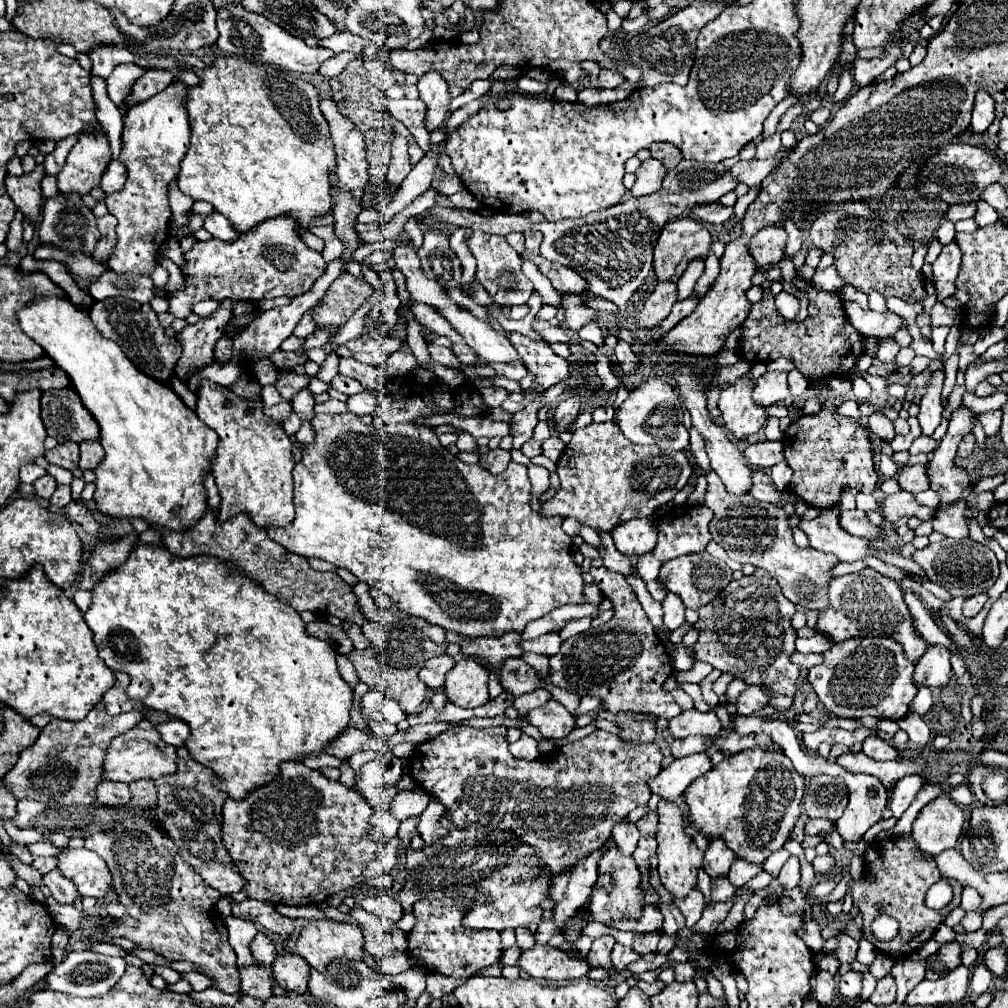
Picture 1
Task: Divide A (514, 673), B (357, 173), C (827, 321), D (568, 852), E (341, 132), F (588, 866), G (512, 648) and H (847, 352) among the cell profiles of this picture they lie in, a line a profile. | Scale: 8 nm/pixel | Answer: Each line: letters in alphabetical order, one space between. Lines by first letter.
A
B E
C H
D
F
G

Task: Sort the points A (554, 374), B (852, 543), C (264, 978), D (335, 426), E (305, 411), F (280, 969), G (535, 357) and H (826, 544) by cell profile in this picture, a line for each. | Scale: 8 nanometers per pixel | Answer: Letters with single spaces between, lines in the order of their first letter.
A G
B H
C
D
E
F

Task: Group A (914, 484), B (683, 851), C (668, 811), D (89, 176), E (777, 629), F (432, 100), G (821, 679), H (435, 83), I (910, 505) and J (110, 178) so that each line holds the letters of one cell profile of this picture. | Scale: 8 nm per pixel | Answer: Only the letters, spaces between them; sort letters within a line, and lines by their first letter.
A
B C
D
E
F H
G
I
J

